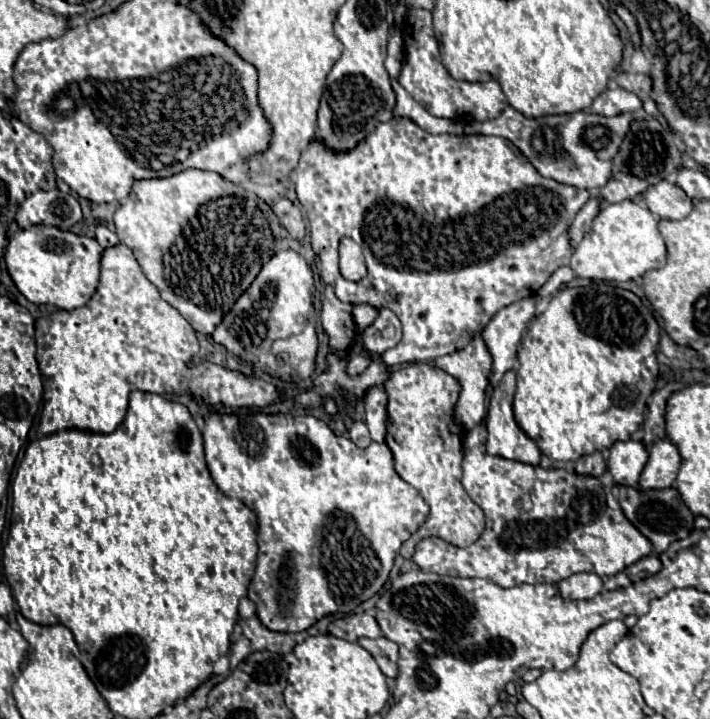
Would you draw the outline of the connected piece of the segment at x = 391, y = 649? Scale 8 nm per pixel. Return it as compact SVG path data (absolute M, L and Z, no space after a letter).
M386 637L378 639L358 639L358 645L362 645L378 663L382 673L386 677L396 677L398 675L398 645Z

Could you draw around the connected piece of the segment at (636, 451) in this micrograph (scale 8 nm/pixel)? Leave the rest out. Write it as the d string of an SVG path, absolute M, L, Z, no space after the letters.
M618 441L608 451L608 473L616 485L636 487L648 453L640 441Z

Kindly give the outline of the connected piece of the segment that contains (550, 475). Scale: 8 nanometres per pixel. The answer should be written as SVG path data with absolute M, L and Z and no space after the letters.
M476 425L464 433L466 453L462 461L462 485L486 515L484 533L466 549L454 547L438 537L420 541L414 555L414 563L420 569L452 577L482 577L498 583L500 587L514 587L520 583L560 583L562 579L580 571L592 571L600 577L610 577L652 553L652 543L626 519L610 487L600 479L574 475L566 469L546 471L540 465L534 467L520 461L508 461L504 457L492 457L486 453L484 443L486 429L482 425Z

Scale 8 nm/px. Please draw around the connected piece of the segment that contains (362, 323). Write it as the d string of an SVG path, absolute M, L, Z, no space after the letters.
M354 305L352 315L354 315L354 323L356 323L358 331L362 331L362 329L366 329L376 319L378 309L374 309L370 305Z

